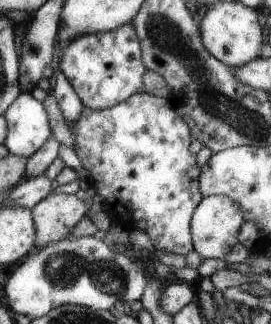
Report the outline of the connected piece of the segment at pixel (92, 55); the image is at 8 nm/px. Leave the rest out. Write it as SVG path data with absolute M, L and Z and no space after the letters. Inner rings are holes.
M124 23L116 31L86 33L62 49L60 69L78 93L86 108L103 110L118 105L132 94L142 91L147 67L142 61L142 48L134 24Z

